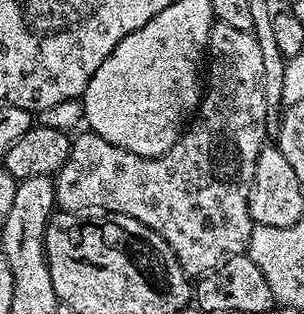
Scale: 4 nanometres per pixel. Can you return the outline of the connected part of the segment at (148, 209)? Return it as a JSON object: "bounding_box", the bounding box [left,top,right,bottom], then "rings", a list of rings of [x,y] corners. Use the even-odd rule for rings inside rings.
{"bounding_box":[54,23,269,279],"rings":[[[219,23],[213,24],[212,30],[208,33],[206,84],[202,89],[200,103],[196,106],[194,116],[187,122],[186,128],[181,132],[180,138],[177,139],[168,151],[161,154],[160,157],[136,155],[130,151],[126,151],[122,147],[118,147],[114,143],[110,143],[106,139],[102,139],[97,133],[91,131],[77,132],[71,138],[72,150],[66,159],[66,163],[54,177],[57,206],[65,213],[84,215],[89,212],[87,209],[93,209],[91,212],[96,215],[117,213],[118,215],[126,215],[130,219],[138,219],[138,223],[150,227],[155,233],[162,235],[162,239],[166,239],[166,243],[174,251],[174,255],[178,259],[182,271],[192,279],[199,279],[205,273],[214,271],[219,265],[226,263],[232,257],[241,256],[248,248],[248,241],[252,237],[254,228],[254,222],[250,215],[250,207],[248,206],[250,191],[252,190],[252,176],[256,170],[258,155],[265,144],[264,137],[267,138],[269,136],[267,129],[267,101],[264,98],[262,49],[259,46],[261,38],[254,34],[255,32],[239,29],[238,27],[230,27],[229,25],[221,25]]]}

